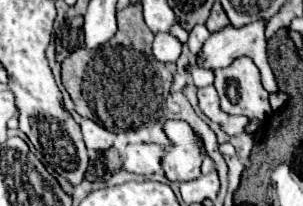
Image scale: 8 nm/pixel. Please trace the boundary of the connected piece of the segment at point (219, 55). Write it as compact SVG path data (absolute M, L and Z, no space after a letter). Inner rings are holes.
M254 21L250 25L244 25L240 29L234 29L234 27L226 27L226 29L220 29L216 33L212 33L206 43L202 45L202 51L198 53L198 59L196 59L196 65L198 67L204 67L204 69L220 69L220 67L228 67L234 59L238 59L240 55L244 57L250 57L256 67L260 69L260 75L264 77L264 89L274 93L278 91L276 87L276 81L274 81L274 75L272 75L272 69L268 65L268 57L266 57L266 39L264 39L264 25L266 21Z

